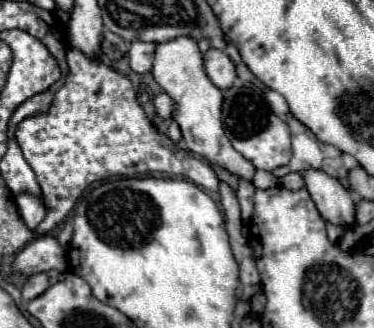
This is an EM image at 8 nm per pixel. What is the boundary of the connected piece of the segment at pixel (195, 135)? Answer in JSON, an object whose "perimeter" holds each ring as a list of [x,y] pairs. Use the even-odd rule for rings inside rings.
{"perimeter":[[[181,35],[171,41],[157,43],[155,63],[153,63],[151,73],[153,73],[155,81],[165,89],[165,93],[177,103],[177,111],[175,111],[173,119],[179,123],[183,141],[189,147],[189,151],[203,155],[211,165],[221,165],[243,179],[251,179],[255,173],[255,167],[241,153],[233,151],[229,139],[223,133],[223,127],[221,127],[223,95],[211,83],[211,79],[205,75],[203,55],[197,47],[197,41],[193,37]]]}

